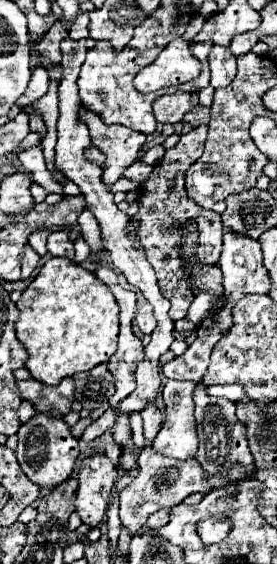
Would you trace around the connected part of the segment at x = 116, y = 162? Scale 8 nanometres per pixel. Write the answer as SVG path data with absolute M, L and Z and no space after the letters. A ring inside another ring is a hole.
M86 107L80 111L82 113L78 113L78 119L88 125L92 145L106 155L106 161L102 165L102 181L106 185L112 185L138 159L138 153L146 143L146 135L134 133L124 125L106 125L96 113Z

